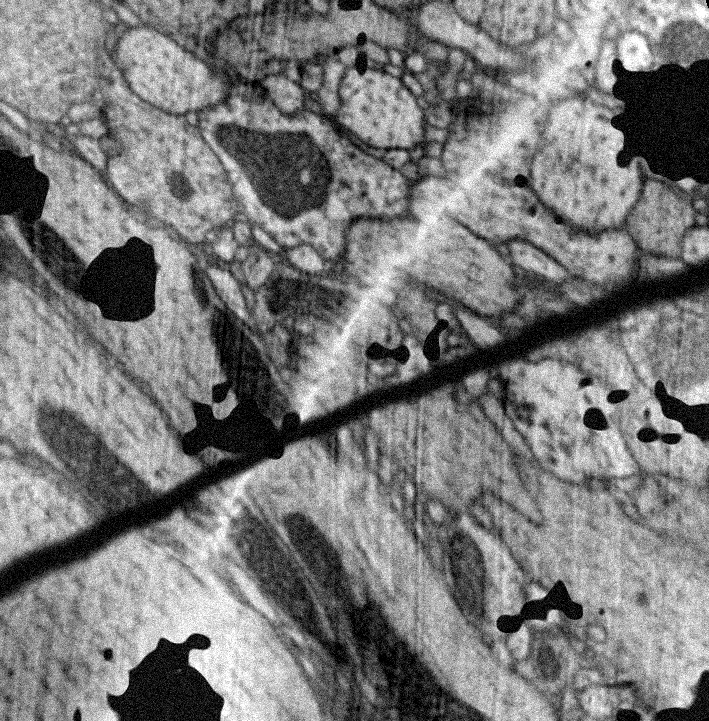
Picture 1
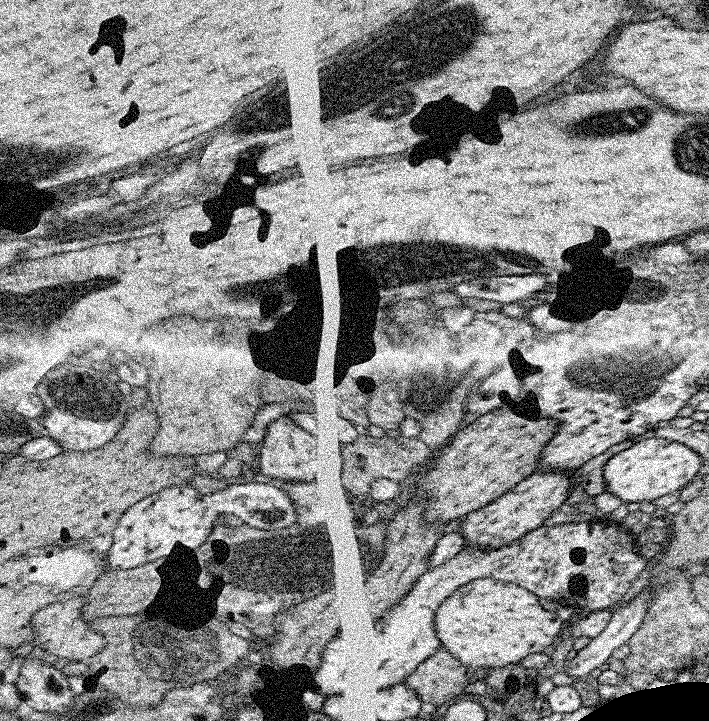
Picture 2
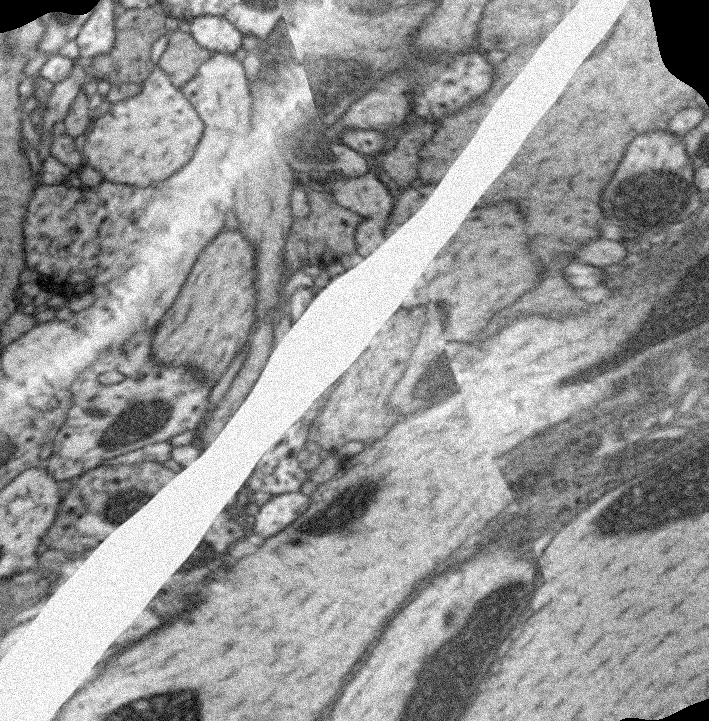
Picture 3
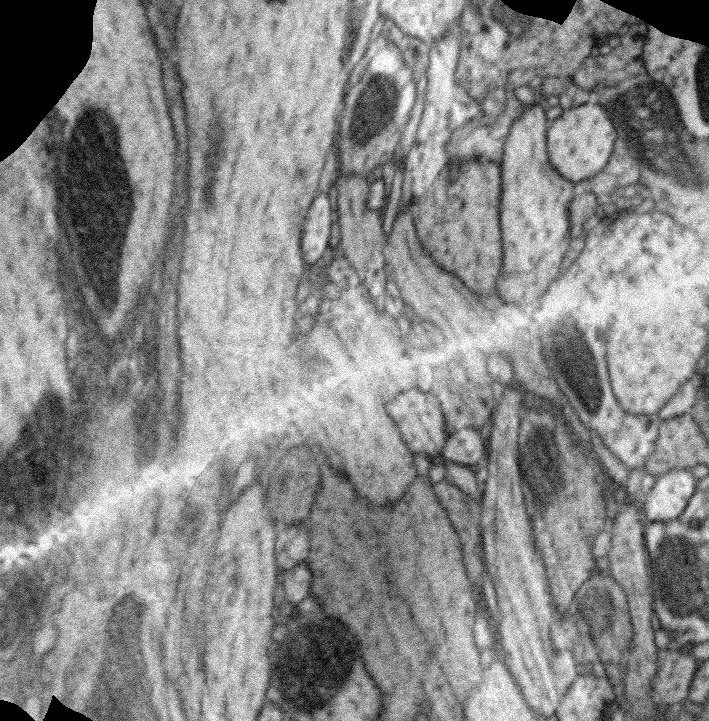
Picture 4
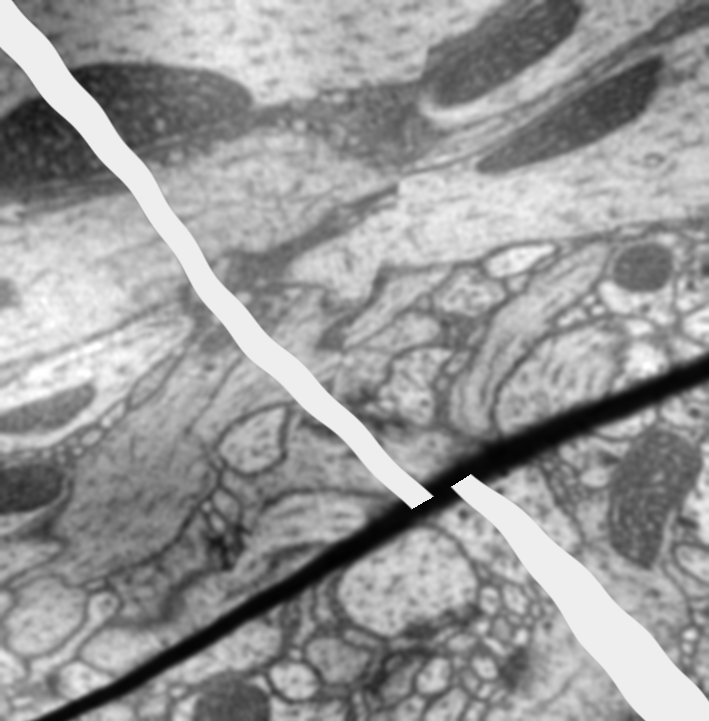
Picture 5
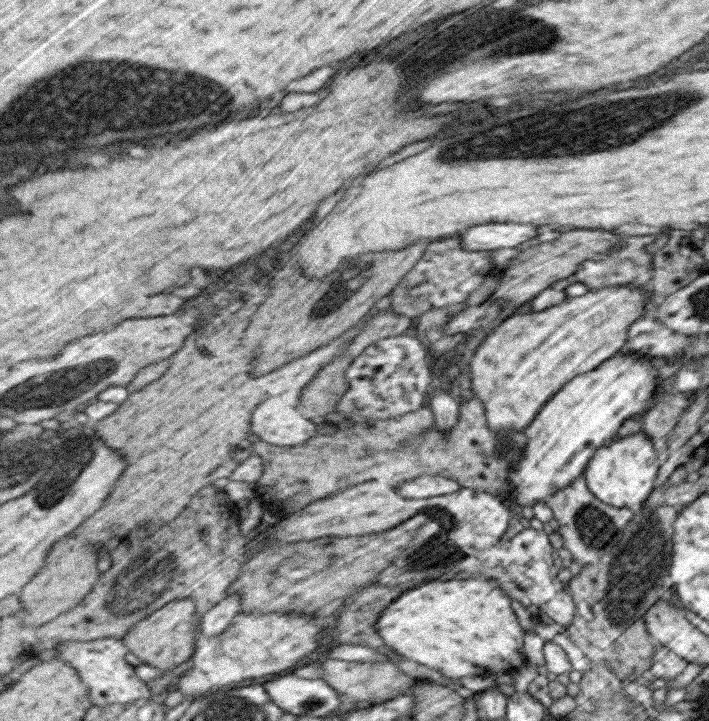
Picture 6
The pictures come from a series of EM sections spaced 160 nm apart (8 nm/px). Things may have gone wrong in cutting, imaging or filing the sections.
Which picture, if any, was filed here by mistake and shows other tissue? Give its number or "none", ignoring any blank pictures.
none

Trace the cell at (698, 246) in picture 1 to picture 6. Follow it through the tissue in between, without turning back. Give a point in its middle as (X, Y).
(307, 698)

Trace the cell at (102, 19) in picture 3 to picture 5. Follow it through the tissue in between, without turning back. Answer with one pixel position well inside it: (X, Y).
(435, 678)

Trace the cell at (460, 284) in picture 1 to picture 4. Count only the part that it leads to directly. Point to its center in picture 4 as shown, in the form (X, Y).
(457, 208)

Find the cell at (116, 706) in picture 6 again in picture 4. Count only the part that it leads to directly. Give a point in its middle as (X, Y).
(672, 683)

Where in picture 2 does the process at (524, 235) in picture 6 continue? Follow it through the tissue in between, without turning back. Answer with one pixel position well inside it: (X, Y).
(515, 289)

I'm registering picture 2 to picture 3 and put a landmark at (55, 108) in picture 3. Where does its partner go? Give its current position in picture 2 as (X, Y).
(571, 666)

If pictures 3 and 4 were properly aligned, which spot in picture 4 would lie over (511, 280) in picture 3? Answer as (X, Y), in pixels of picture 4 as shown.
(335, 486)

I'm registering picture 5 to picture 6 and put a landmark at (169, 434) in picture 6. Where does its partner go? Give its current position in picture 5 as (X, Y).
(151, 459)

